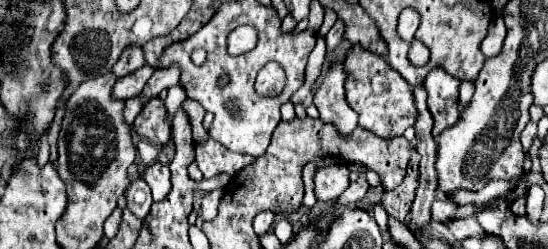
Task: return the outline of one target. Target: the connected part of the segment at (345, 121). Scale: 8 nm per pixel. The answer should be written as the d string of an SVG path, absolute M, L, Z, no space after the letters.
M337 64L325 74L319 90L315 92L315 106L319 110L321 122L333 124L341 132L341 136L349 136L349 132L357 128L359 116L351 110L351 106L345 100L343 82L345 70L341 64Z

